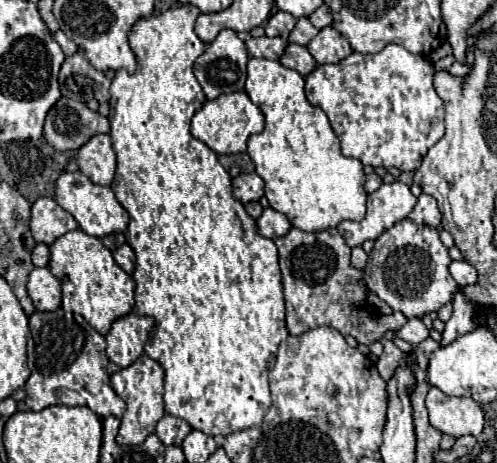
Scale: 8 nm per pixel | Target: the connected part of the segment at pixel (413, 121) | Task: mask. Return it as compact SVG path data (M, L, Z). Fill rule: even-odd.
M388 44L380 54L362 56L352 52L338 64L320 64L306 76L306 96L312 106L326 112L334 132L340 140L342 154L358 158L366 166L398 168L400 172L418 170L428 148L432 148L444 136L444 104L438 98L432 78L434 66L418 54L408 52L398 44Z

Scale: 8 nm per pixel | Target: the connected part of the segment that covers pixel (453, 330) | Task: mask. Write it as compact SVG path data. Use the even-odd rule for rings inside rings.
M460 290L454 294L452 304L454 304L454 312L442 332L442 340L440 340L442 346L446 346L448 342L454 342L458 336L468 334L478 328L478 318L476 318L474 306L464 298L464 294Z

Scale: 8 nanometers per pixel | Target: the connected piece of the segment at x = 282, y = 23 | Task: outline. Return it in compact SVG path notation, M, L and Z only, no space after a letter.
M276 12L270 16L268 24L266 24L266 36L280 36L280 38L288 38L288 34L292 32L296 24L296 18L288 12Z

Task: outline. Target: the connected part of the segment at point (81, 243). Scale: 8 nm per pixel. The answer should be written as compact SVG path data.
M72 230L68 234L64 234L62 238L58 238L52 246L50 246L50 264L48 264L50 272L60 280L62 284L62 304L66 308L70 308L76 314L82 314L84 320L102 336L108 334L110 326L114 320L126 316L132 312L134 308L134 280L132 276L128 276L112 258L112 252L96 238L96 236L88 236L84 230Z

